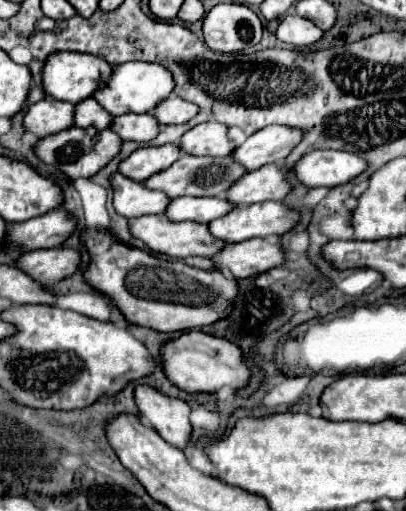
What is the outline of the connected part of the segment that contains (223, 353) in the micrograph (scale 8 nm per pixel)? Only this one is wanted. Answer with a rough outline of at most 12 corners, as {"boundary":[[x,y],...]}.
{"boundary":[[205,332],[163,346],[167,378],[187,392],[247,388],[243,350]]}

